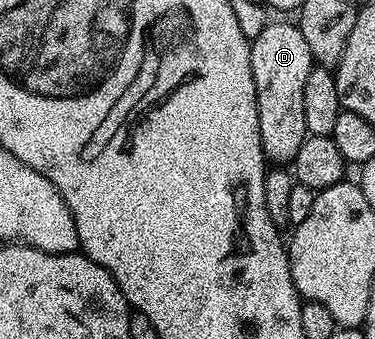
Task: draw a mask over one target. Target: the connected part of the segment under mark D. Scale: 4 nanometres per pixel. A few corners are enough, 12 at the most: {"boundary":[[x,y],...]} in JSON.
{"boundary":[[298,24],[250,38],[264,158],[294,162],[313,68]]}

